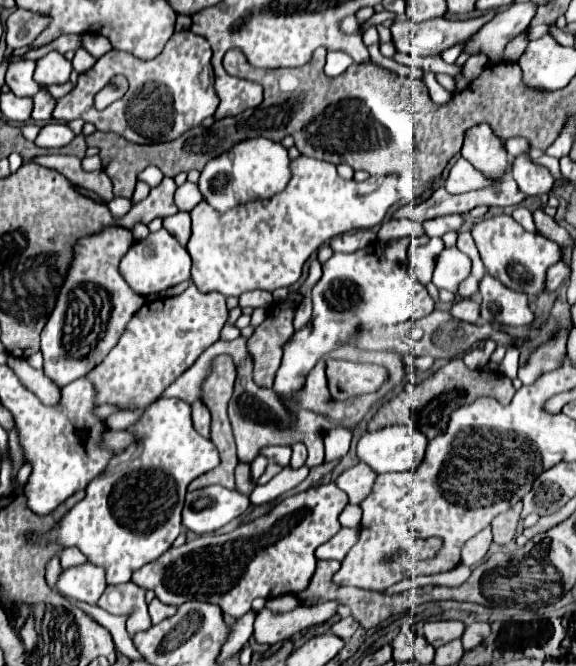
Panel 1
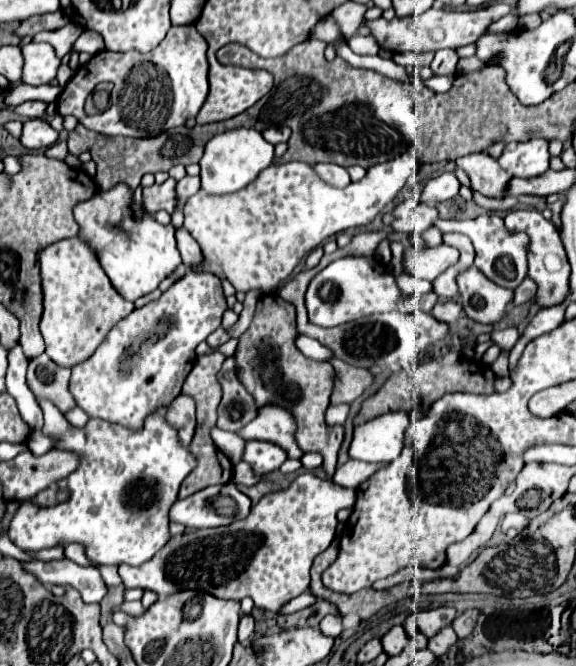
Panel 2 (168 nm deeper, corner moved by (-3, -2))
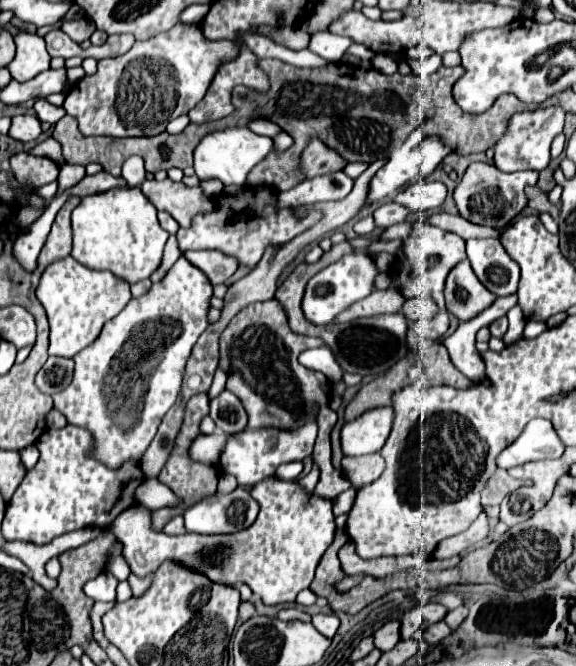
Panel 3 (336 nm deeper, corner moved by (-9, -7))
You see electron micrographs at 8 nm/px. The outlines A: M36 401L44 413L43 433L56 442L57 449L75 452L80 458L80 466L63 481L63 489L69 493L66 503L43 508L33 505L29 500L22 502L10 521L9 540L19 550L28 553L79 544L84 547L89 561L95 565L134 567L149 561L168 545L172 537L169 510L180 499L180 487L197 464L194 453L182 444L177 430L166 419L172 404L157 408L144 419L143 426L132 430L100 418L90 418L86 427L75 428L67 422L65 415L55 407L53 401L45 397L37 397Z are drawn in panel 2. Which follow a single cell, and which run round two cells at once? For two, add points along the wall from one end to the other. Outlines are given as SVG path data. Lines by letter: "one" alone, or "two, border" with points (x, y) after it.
A: one

